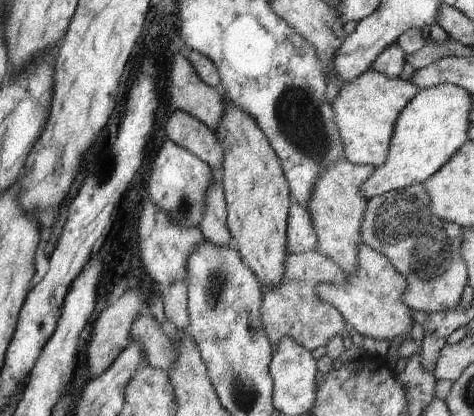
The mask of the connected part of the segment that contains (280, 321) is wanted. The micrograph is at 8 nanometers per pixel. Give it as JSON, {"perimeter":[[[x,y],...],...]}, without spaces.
{"perimeter":[[[320,250],[289,253],[285,257],[281,280],[274,285],[260,285],[262,290],[260,314],[270,343],[277,346],[281,337],[291,337],[298,345],[313,351],[319,346],[326,346],[329,339],[334,336],[347,336],[351,328],[347,326],[341,313],[334,306],[322,301],[316,293],[316,284],[341,284],[344,283],[346,275],[347,273],[338,267],[336,262]]]}

